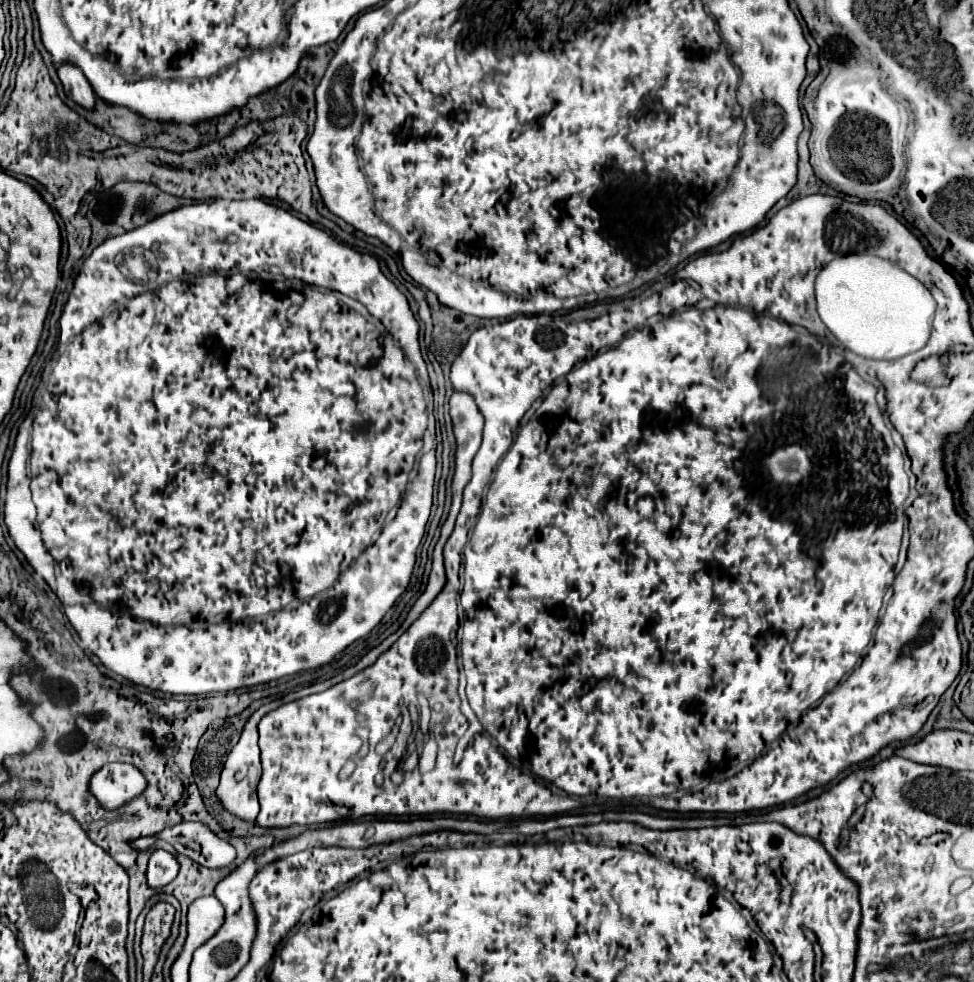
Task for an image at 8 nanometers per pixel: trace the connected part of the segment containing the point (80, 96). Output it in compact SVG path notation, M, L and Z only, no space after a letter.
M60 66L58 78L64 86L64 92L70 100L74 100L78 106L92 110L96 106L96 96L92 92L90 82L76 70L76 66Z

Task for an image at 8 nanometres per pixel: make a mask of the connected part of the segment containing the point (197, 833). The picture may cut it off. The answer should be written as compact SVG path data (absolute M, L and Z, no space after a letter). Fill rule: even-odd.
M182 822L180 826L172 826L155 836L139 838L132 846L137 851L146 850L156 839L165 840L176 848L178 854L208 868L224 868L236 860L236 850L226 840L212 834L202 822Z

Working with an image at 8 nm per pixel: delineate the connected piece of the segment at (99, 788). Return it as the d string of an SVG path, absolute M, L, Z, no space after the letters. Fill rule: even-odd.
M110 762L90 778L90 794L104 810L118 810L138 798L148 782L134 764Z

